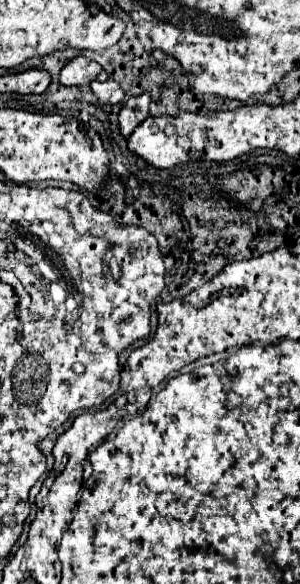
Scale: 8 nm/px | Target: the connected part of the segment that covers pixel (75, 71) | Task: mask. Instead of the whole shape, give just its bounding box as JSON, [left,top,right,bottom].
[59,56,107,86]

